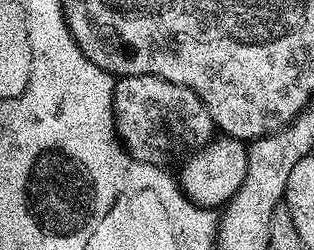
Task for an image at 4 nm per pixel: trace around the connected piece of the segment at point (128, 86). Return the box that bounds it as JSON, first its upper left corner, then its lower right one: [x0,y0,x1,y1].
[114,74,216,166]

